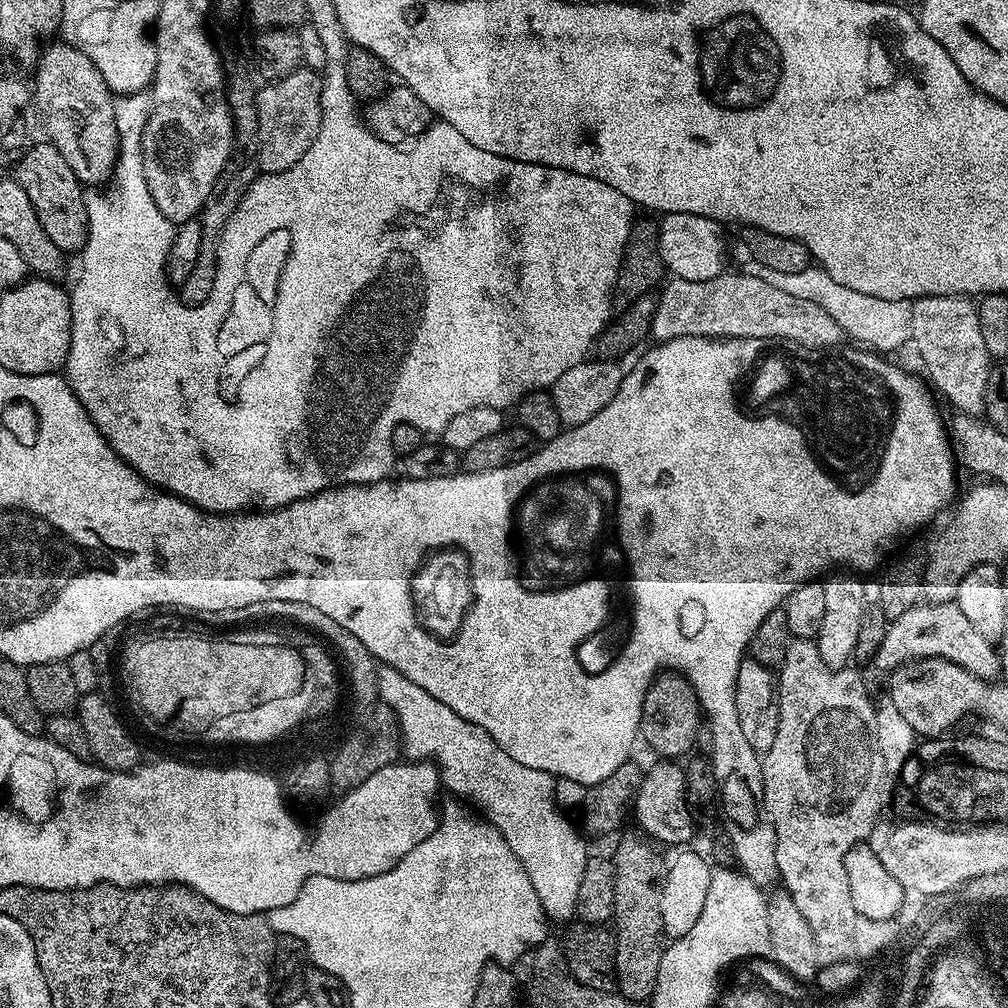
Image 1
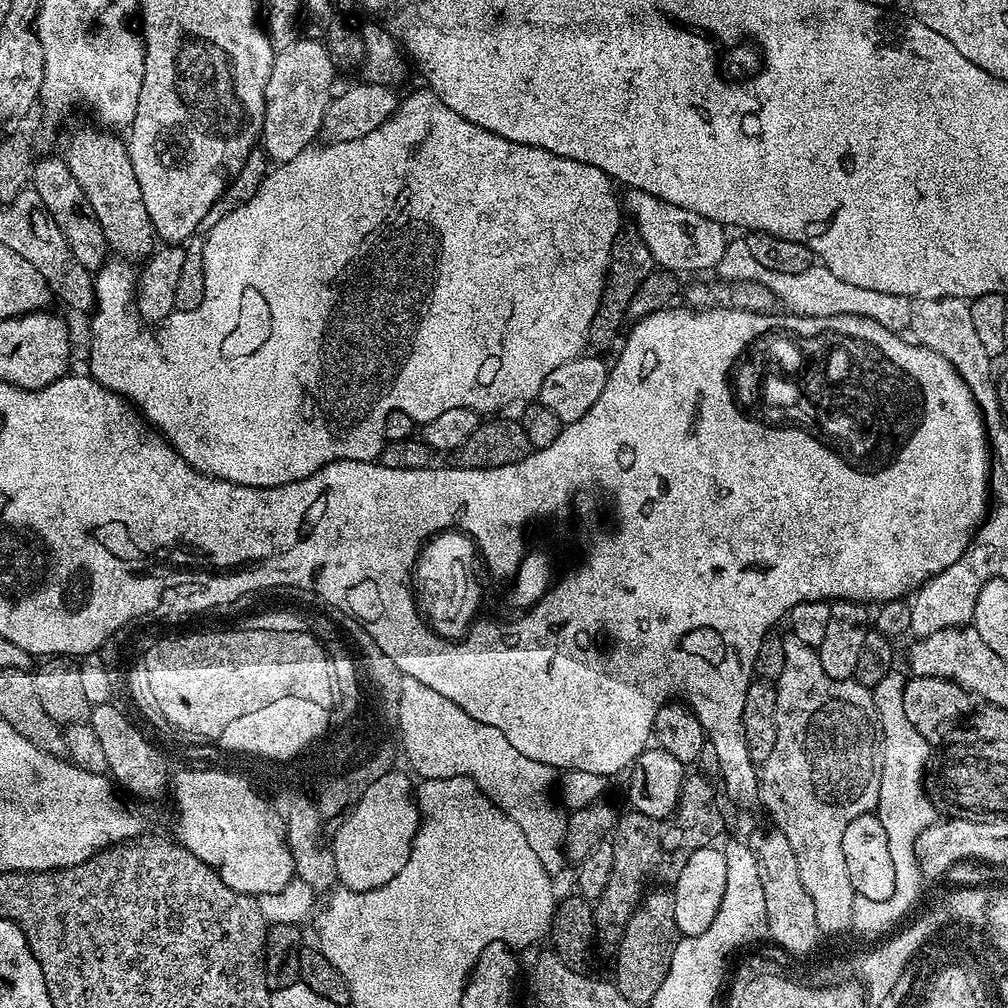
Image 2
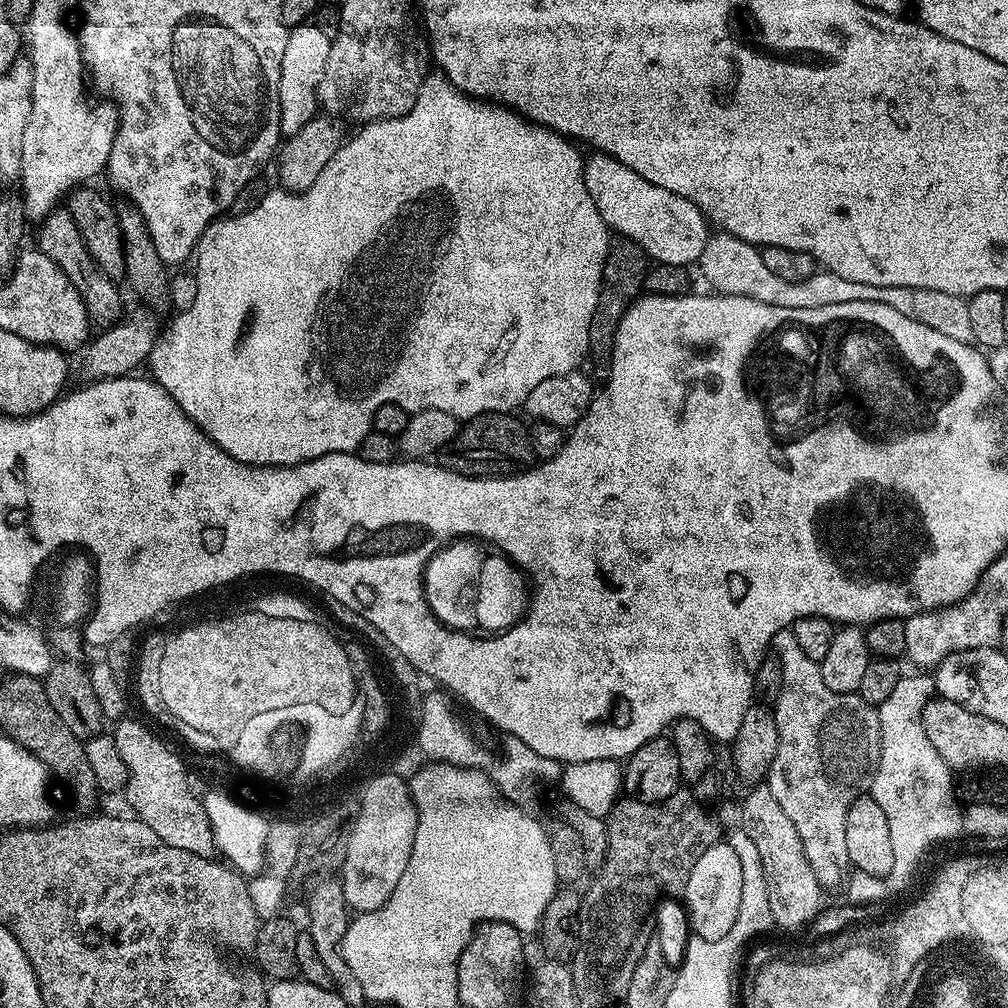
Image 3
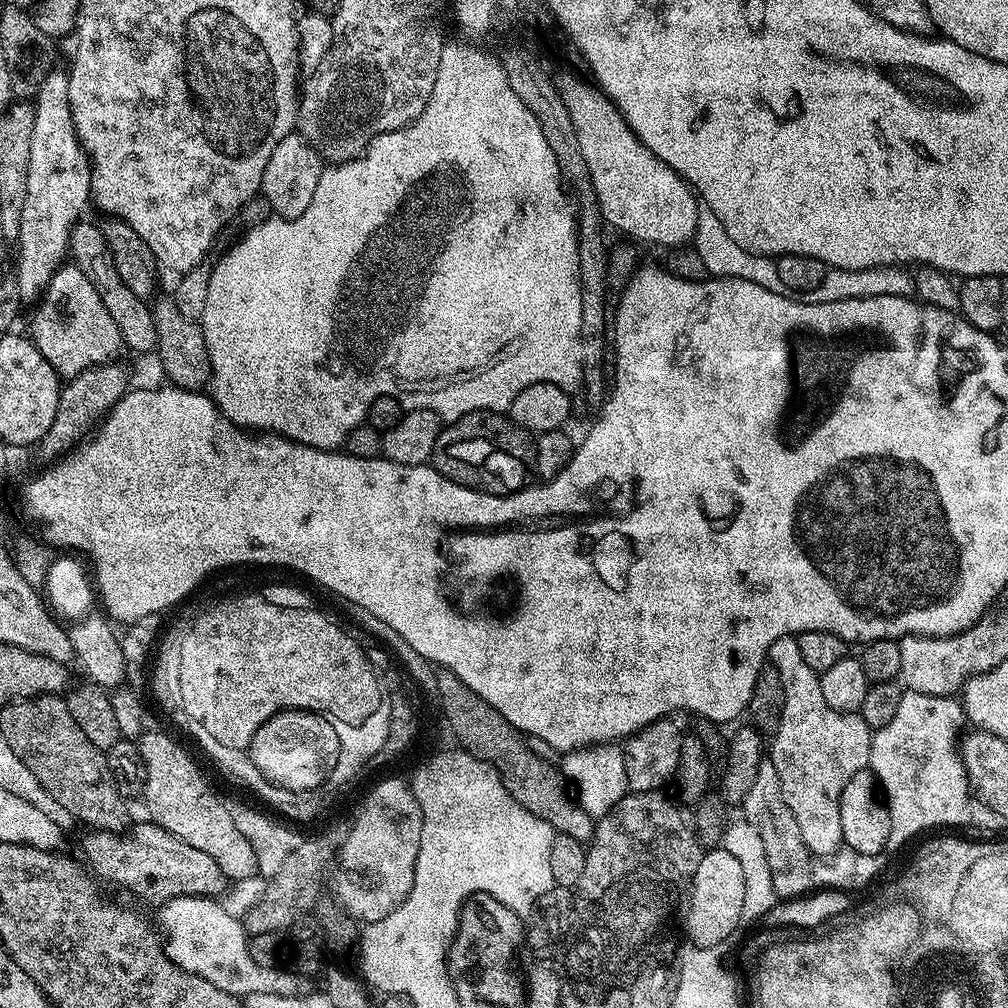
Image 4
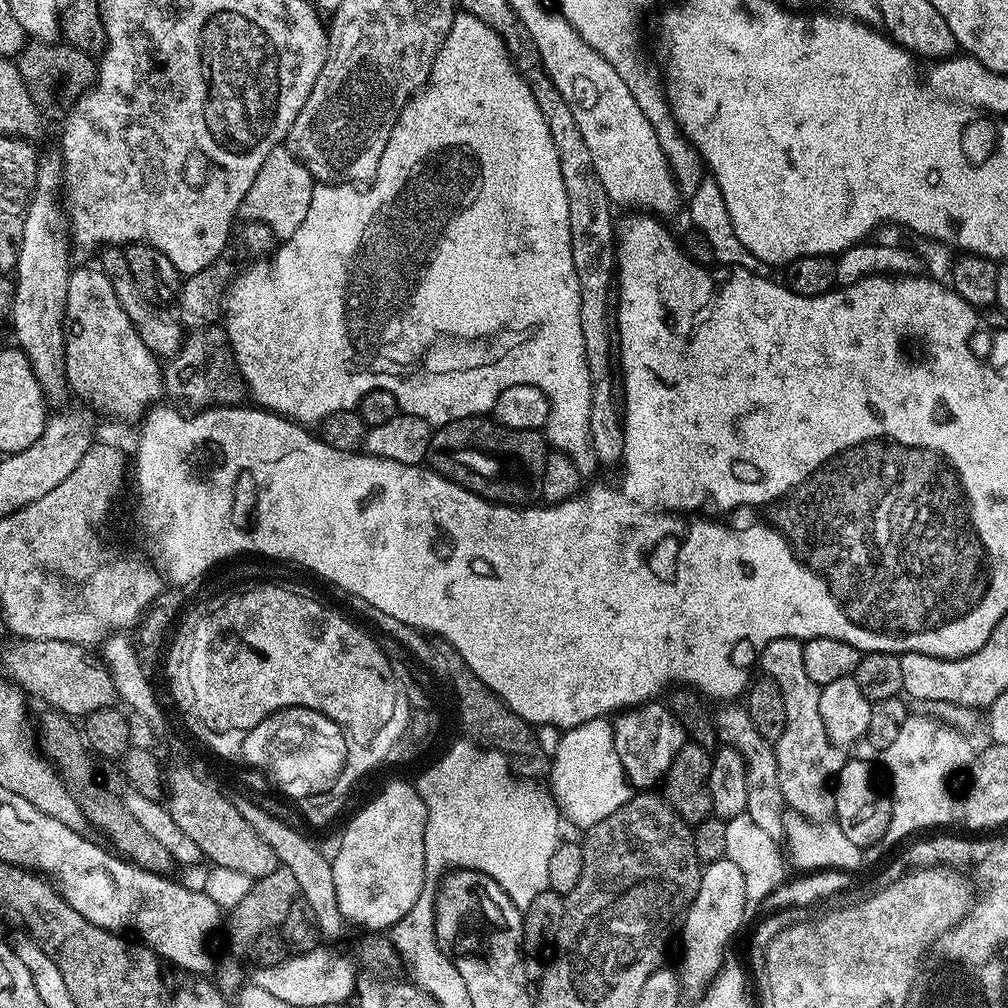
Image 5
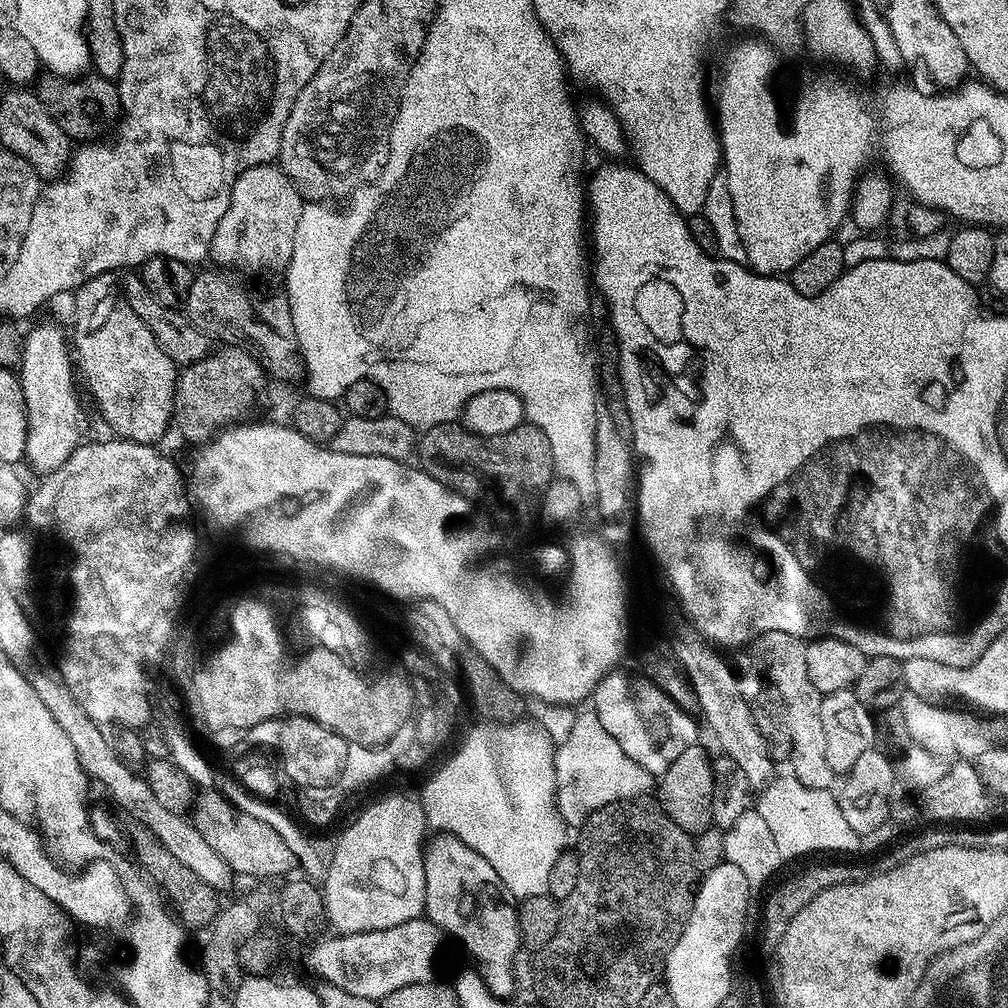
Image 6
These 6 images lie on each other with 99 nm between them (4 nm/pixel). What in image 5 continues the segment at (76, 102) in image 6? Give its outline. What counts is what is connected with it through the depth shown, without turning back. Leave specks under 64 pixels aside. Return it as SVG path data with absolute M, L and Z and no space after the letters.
M28 42L19 54L18 63L22 82L26 82L26 90L30 94L32 101L36 103L41 113L56 116L67 113L72 105L96 83L97 61L89 53L72 48L66 42Z

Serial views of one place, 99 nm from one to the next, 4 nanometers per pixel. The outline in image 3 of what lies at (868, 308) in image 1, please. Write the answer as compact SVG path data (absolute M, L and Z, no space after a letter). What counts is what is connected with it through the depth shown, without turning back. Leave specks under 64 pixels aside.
M713 231L709 235L706 246L702 250L698 261L698 269L704 275L704 280L709 284L713 293L722 296L741 296L742 298L754 298L758 302L766 302L766 306L790 306L790 310L815 310L818 306L835 306L842 302L882 302L886 306L894 306L894 310L911 314L914 310L914 291L911 288L903 288L901 284L863 284L852 282L834 274L831 270L818 270L806 282L785 282L778 278L765 264L762 263L760 248L754 244L747 244L742 238L738 238L729 232Z

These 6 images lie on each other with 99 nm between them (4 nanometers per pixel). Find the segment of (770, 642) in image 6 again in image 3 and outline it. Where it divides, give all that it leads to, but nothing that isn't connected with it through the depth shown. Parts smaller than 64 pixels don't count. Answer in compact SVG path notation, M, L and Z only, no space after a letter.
M783 628L774 634L770 645L771 651L780 659L782 666L782 690L774 701L774 715L778 726L778 754L774 754L774 762L766 777L766 786L770 794L782 806L782 814L794 822L794 830L798 830L798 838L802 838L802 850L806 850L806 858L810 858L810 870L814 870L814 878L825 889L832 888L843 881L849 867L846 854L846 818L848 811L856 801L856 791L873 778L873 765L876 765L877 749L882 748L882 730L880 714L873 705L865 702L859 694L839 696L822 679L820 665L815 660L806 658L806 653L798 647L798 638L794 638L791 628Z

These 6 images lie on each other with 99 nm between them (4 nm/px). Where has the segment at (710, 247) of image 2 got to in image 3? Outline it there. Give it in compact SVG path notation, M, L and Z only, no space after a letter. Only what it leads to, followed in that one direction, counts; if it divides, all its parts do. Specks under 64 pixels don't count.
M596 152L592 154L592 157L589 155L585 159L584 181L586 190L590 190L590 198L594 198L594 206L598 210L598 214L602 214L609 229L616 236L625 236L638 242L638 246L642 246L645 254L656 264L692 266L699 261L710 235L710 225L698 210L698 206L694 206L694 202L690 202L662 186L654 186L646 178L642 178L642 174L634 174L634 170L630 170L630 166L622 166L622 162L618 162L613 156L607 156L605 152Z

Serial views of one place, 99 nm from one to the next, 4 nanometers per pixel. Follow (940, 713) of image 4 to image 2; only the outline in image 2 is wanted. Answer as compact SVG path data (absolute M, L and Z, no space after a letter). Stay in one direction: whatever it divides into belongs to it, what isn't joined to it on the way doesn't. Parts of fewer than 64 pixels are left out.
M890 670L878 682L878 686L872 689L874 706L878 710L878 722L880 723L880 753L882 754L882 774L884 776L883 792L881 793L881 807L875 810L875 815L883 816L882 830L886 830L886 842L890 842L890 858L894 858L894 870L899 868L912 868L914 854L913 836L924 828L932 820L932 808L924 800L923 792L920 792L920 784L926 779L929 771L930 745L926 738L922 738L914 726L906 720L906 711L903 710L903 690L906 676L897 670Z

